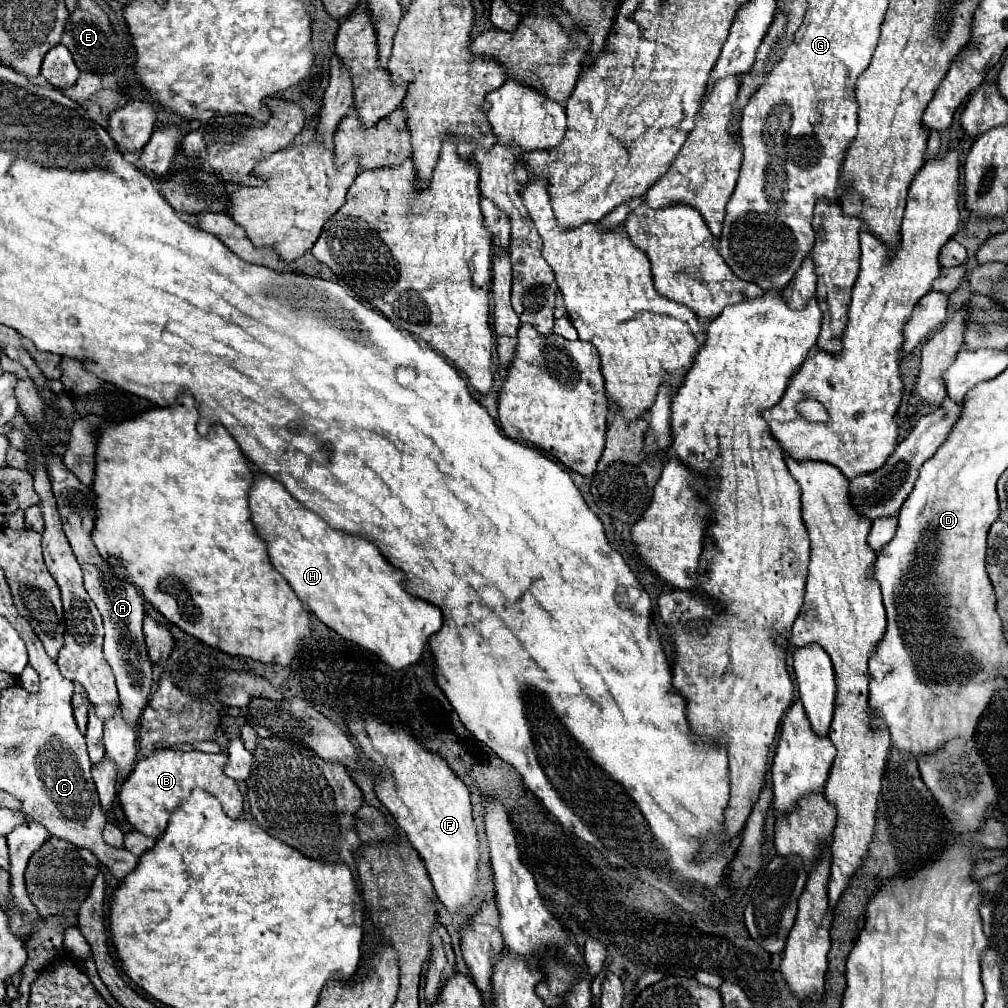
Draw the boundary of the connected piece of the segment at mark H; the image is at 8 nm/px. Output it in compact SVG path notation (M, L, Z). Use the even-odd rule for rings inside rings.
M262 473L256 475L254 485L250 489L250 511L252 511L252 519L258 533L268 543L268 555L274 569L288 581L288 585L298 595L298 599L324 625L334 629L346 641L352 641L358 647L366 647L370 653L382 659L382 663L398 671L408 669L420 661L428 639L442 627L442 613L432 603L422 601L404 591L400 583L404 575L380 555L376 545L364 541L362 537L334 531L330 525L326 525L322 517L306 509L300 501L296 501L284 489L282 483Z

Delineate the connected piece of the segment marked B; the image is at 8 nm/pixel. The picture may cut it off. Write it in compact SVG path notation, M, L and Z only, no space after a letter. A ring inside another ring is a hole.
M156 749L154 755L144 757L136 763L134 771L122 783L122 789L118 793L118 799L120 799L120 805L122 805L122 811L128 819L128 823L136 831L140 831L152 839L158 839L166 831L172 811L196 787L212 793L222 803L226 815L236 819L242 813L244 799L242 799L242 793L240 793L236 781L224 773L226 763L228 763L226 753L212 755L212 753L202 753L202 751Z

